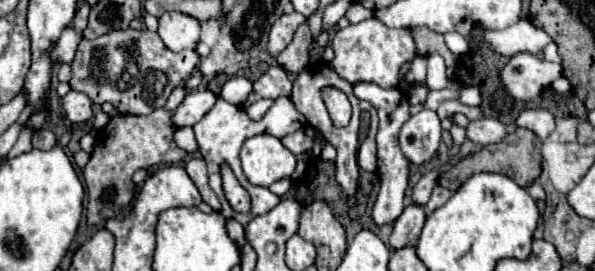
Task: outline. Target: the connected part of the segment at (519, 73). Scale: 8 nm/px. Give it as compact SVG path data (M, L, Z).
M519 53L502 67L500 81L512 99L530 101L538 97L546 87L550 87L550 83L560 75L562 67L558 63L529 53Z

